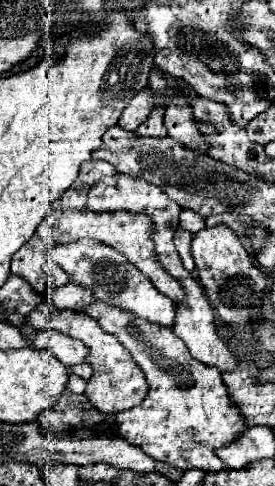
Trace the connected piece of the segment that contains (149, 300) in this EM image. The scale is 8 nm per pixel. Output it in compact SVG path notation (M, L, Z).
M91 238L75 240L69 244L55 244L51 248L49 258L67 272L69 282L91 288L97 300L105 304L113 304L125 312L133 312L137 318L149 320L151 324L163 324L169 328L173 326L177 314L173 300L163 296L145 274L141 274L123 254L109 248L107 244L101 244Z

